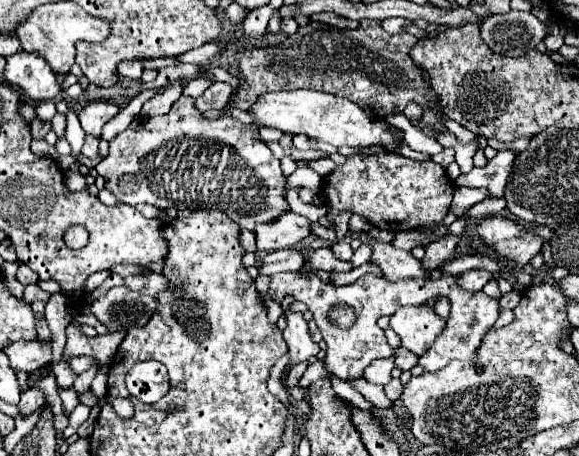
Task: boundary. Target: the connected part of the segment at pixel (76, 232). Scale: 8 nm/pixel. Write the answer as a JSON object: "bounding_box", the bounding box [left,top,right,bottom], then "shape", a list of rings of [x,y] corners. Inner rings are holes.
{"bounding_box":[63,225,87,249],"shape":[[[75,225],[75,227],[69,227],[69,231],[65,231],[63,239],[65,239],[65,245],[67,245],[67,247],[71,247],[71,249],[81,249],[81,247],[85,247],[85,243],[87,243],[87,231],[85,231],[85,227]]]}

